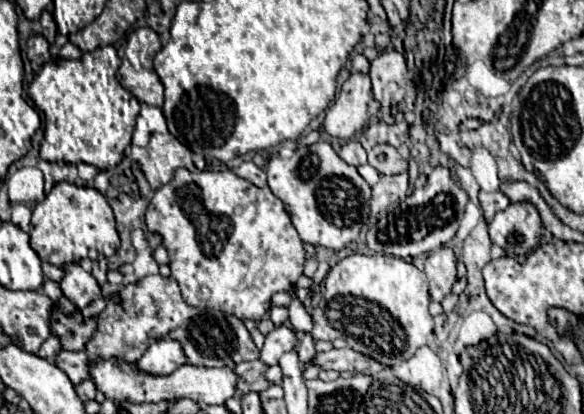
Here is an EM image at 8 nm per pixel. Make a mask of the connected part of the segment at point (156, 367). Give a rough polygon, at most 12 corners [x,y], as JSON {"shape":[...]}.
{"shape":[[159,340],[135,362],[145,374],[171,374],[187,358],[179,342]]}

